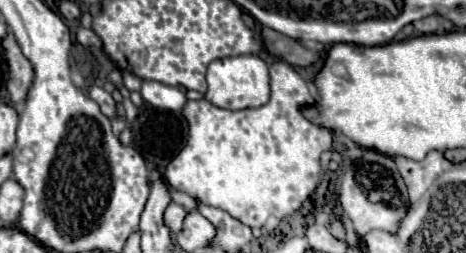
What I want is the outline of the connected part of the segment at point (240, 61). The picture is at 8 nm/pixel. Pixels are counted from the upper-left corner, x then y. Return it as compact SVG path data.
M239 55L239 57L217 59L207 69L207 85L209 85L209 89L205 93L205 99L217 107L223 107L223 109L261 107L261 105L265 105L265 101L269 101L269 67L259 55Z

